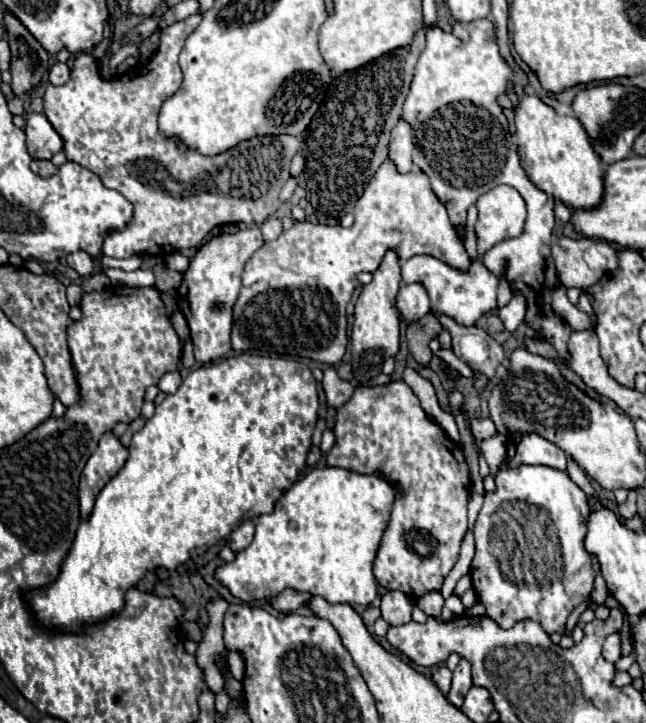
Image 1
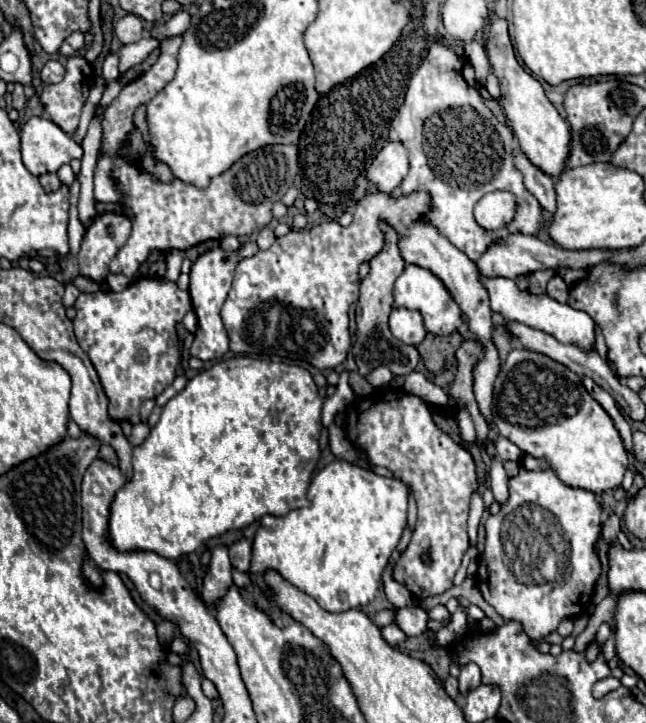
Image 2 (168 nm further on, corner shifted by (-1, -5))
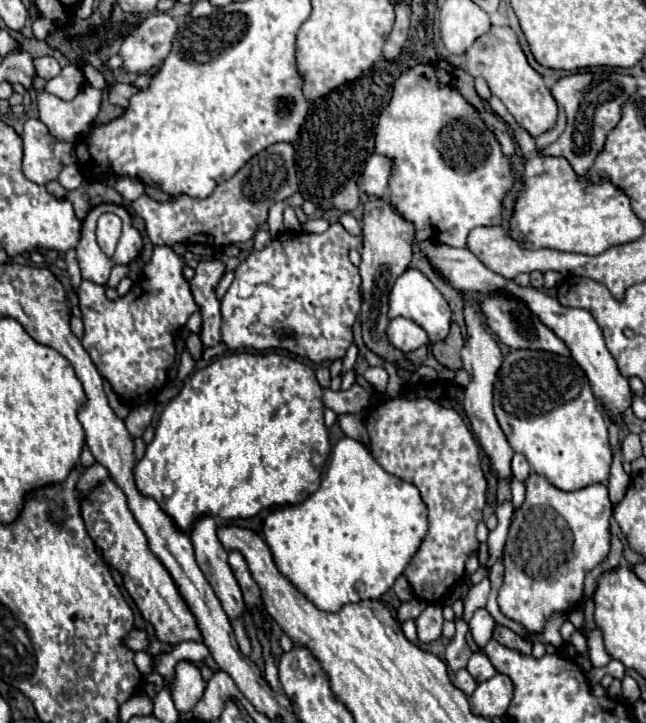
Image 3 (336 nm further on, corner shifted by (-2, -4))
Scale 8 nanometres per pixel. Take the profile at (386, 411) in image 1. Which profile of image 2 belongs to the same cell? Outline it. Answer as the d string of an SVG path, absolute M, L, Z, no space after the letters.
M384 390L374 392L366 400L362 400L348 416L348 436L358 448L368 454L372 464L388 468L398 480L412 488L412 494L416 494L418 524L406 552L394 564L394 580L404 584L418 600L446 592L448 588L452 588L454 574L460 568L464 552L468 550L466 520L470 510L470 496L478 490L472 454L434 424L428 406L418 396L406 392Z

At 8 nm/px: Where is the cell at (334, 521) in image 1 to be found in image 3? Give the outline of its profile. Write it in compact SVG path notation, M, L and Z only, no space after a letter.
M343 437L333 447L319 489L297 507L289 505L273 511L263 523L263 539L269 545L279 571L321 611L339 611L349 603L379 599L403 573L425 533L427 509L417 487L383 471L363 443L349 437Z

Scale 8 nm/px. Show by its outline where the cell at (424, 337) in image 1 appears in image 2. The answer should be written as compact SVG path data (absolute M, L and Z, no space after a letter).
M452 332L450 336L428 334L424 342L418 346L420 356L430 372L440 372L442 368L456 366L456 350L462 344L460 332Z

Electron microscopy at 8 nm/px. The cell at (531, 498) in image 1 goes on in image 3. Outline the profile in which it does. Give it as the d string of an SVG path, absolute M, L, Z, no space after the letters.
M531 473L525 481L527 495L525 503L515 509L509 537L503 549L503 583L497 595L499 609L505 617L521 623L531 633L541 633L547 627L547 621L553 613L571 613L579 609L583 597L583 583L585 575L603 563L611 551L611 537L609 537L609 519L611 519L611 501L607 495L607 487L601 483L577 489L577 491L561 491L551 485L545 477Z

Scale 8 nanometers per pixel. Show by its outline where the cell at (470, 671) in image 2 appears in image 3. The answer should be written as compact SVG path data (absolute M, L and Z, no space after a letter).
M481 651L471 655L471 659L469 659L469 663L467 663L467 671L471 673L471 677L475 677L477 683L487 681L487 679L491 679L491 677L497 673L497 671L493 669L489 657L487 657L485 653L481 653Z

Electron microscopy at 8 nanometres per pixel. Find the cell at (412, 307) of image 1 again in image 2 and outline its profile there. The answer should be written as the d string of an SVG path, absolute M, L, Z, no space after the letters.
M394 308L390 314L390 330L398 340L402 340L404 344L414 344L414 346L418 346L426 336L424 322L420 314L416 314L414 310Z

